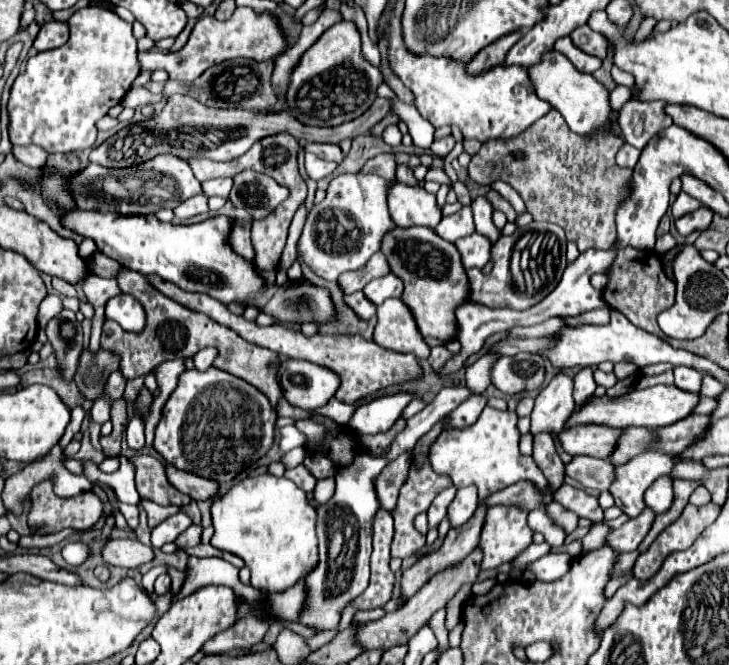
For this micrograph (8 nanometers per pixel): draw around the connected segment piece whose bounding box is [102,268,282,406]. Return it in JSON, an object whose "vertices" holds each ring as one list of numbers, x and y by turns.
{"vertices":[[122,268,116,282,118,282,120,290,126,290,126,294,132,294,134,298,140,300,140,304,146,310,146,320,148,320,144,332,140,332,140,334,124,332,117,322,108,319,104,321,102,348,108,352,114,352,120,358,120,372,126,378,146,376,148,372,152,372,158,364,162,364,166,360,184,358,184,356,192,358,196,352,200,352,208,346,214,346,220,350,220,356,216,358,214,368,220,368,220,370,230,372,238,378,244,378,246,382,250,382,252,386,262,390,270,398,272,406,276,406,282,392,276,382,276,372,278,372,280,362,274,352,268,352,256,344,250,344,250,342,242,340,236,332,232,332,230,328,216,324,208,316,192,312,192,310,176,304,174,300,166,298,162,292,152,288,152,284,148,284,148,280,140,272]]}

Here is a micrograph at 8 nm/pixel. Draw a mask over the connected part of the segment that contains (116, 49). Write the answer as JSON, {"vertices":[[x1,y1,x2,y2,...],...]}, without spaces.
{"vertices":[[98,6,80,8,68,18,68,28,70,28,68,42,56,50,32,56,26,62,26,70,16,78,12,86,8,102,8,114,10,114,8,132,14,146,38,144,48,152,74,152,94,146,96,122,124,98,130,84,140,74,132,24,118,18,112,10]]}

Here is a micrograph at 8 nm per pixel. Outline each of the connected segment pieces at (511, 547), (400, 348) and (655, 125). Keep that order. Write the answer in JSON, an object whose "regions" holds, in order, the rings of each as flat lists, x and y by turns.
{"regions":[[[488,508,478,548,482,550,482,570,498,568,500,564,512,562,522,550,532,544,532,530,526,524,526,512,516,512,516,508]],[[398,298,386,300,378,308,374,342,394,352,414,354,416,358,428,358,430,354,430,348,428,344,424,344,424,338,420,336,416,322,408,314,408,308,404,308,404,302]],[[628,100,618,114,624,140,634,148,642,150,652,136,668,128,672,120,664,114,662,102,636,102]]]}

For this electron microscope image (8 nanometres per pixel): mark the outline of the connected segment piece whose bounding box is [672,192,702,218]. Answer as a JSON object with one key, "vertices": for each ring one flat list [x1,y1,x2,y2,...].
{"vertices":[[680,192,678,198,676,198,676,202,672,204,672,216,680,218,680,216,692,212,692,208,700,208,700,206,702,204,698,200,692,200,692,196,688,196,686,192]]}

